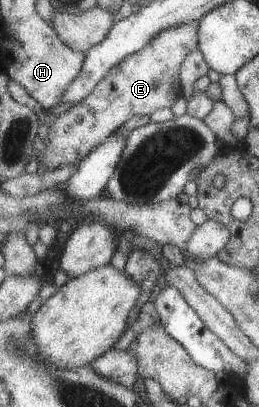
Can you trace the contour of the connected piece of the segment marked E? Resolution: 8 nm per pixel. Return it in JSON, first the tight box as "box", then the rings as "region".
{"box":[40,20,200,171],"region":[[[200,20],[163,29],[143,50],[128,55],[115,65],[84,101],[60,114],[48,130],[46,151],[40,164],[46,171],[80,163],[107,137],[137,115],[152,115],[162,107],[172,107],[182,96],[181,67],[194,50],[200,50]]]}

